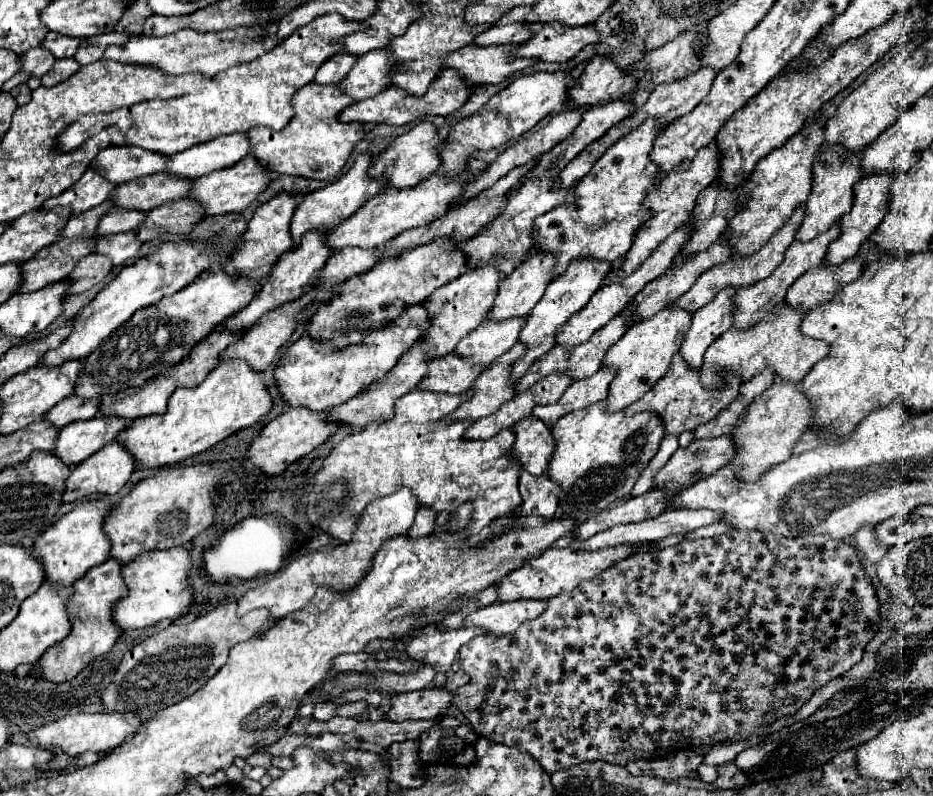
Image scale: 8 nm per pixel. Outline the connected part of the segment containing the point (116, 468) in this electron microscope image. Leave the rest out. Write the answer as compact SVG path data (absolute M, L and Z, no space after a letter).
M111 442L111 444L107 444L105 448L101 448L99 452L95 452L93 456L89 456L87 460L83 460L81 464L77 464L71 470L71 476L65 480L65 486L67 486L65 490L67 492L63 494L63 502L73 502L73 500L79 500L79 498L95 494L95 492L115 494L129 482L135 468L137 468L135 456L131 456L131 452L123 444Z

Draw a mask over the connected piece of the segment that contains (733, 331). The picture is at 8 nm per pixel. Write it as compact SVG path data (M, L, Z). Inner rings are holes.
M787 302L783 304L777 304L773 306L771 310L765 312L765 316L753 324L751 328L729 328L725 334L721 334L705 352L705 360L703 360L703 366L701 366L701 376L703 376L703 384L707 388L717 388L719 384L719 376L717 372L721 370L733 370L741 376L741 380L749 380L751 376L755 376L757 372L761 372L763 368L773 368L775 374L783 380L795 380L795 382L801 382L803 376L819 362L827 356L829 352L829 344L825 340L815 340L815 338L809 338L809 336L803 336L801 332L801 322L803 322L803 316L805 316L805 310L799 308L799 306L789 306Z

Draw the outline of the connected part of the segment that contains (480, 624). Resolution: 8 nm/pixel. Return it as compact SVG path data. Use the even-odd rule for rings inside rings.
M521 600L521 604L491 604L471 612L461 628L483 628L485 634L513 634L525 620L533 620L543 612L543 600Z

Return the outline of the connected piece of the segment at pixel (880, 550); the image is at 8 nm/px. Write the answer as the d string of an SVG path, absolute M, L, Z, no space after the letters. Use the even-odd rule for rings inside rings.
M873 526L861 528L861 530L855 534L855 546L857 546L857 550L865 556L865 560L871 562L871 564L877 564L877 562L885 556L885 552L887 552L887 548L883 548L883 546L875 540Z

